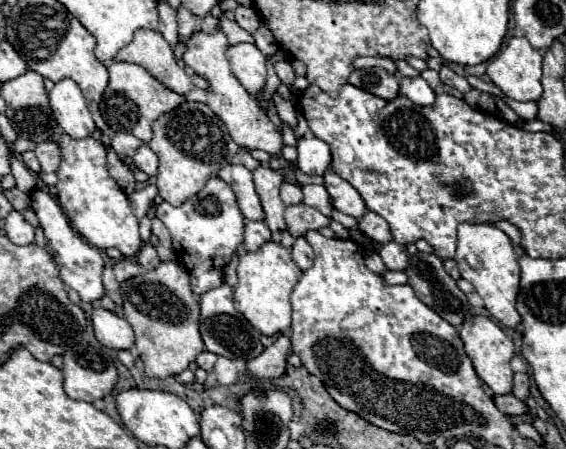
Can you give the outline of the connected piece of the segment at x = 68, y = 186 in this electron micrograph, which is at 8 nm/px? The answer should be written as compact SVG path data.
M54 135L62 147L62 163L56 171L58 175L58 203L66 211L72 227L94 247L108 249L116 247L124 257L134 257L142 239L138 233L138 219L134 217L126 193L108 175L106 169L106 149L92 137L72 139L68 135Z

